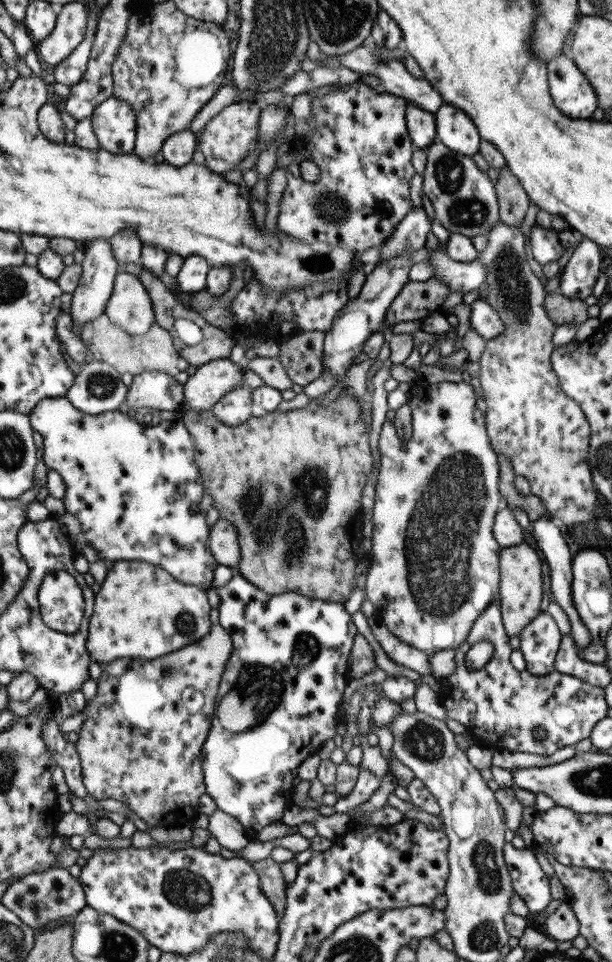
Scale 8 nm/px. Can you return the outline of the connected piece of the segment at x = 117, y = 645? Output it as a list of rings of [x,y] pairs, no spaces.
[[[115,561],[111,562],[107,578],[100,590],[96,594],[96,605],[94,615],[90,620],[90,629],[88,634],[87,647],[92,660],[99,664],[112,663],[118,658],[147,659],[155,660],[156,658],[165,657],[174,651],[184,649],[185,646],[200,642],[200,640],[209,632],[209,604],[205,598],[205,589],[199,585],[190,585],[189,583],[177,580],[168,570],[162,566],[151,564],[143,561]]]

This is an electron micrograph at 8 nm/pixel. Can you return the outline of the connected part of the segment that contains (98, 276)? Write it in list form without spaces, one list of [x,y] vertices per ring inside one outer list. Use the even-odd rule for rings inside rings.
[[[105,237],[89,242],[82,265],[84,273],[77,290],[72,293],[71,305],[71,314],[75,319],[74,331],[77,334],[77,338],[81,328],[84,327],[86,322],[93,322],[93,320],[97,320],[101,314],[106,314],[108,300],[113,294],[117,275],[121,271],[121,264],[113,252],[110,238]]]

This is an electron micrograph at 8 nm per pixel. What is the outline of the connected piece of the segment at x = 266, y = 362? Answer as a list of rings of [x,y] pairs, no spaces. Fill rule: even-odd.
[[[256,356],[253,359],[243,359],[242,363],[246,369],[253,371],[261,378],[264,386],[269,386],[279,392],[289,390],[293,386],[293,381],[287,376],[277,356]]]

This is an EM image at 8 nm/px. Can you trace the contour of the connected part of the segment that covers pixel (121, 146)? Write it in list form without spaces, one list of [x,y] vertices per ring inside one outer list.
[[[115,96],[102,102],[92,116],[94,131],[103,149],[113,154],[129,154],[136,149],[136,110]]]

